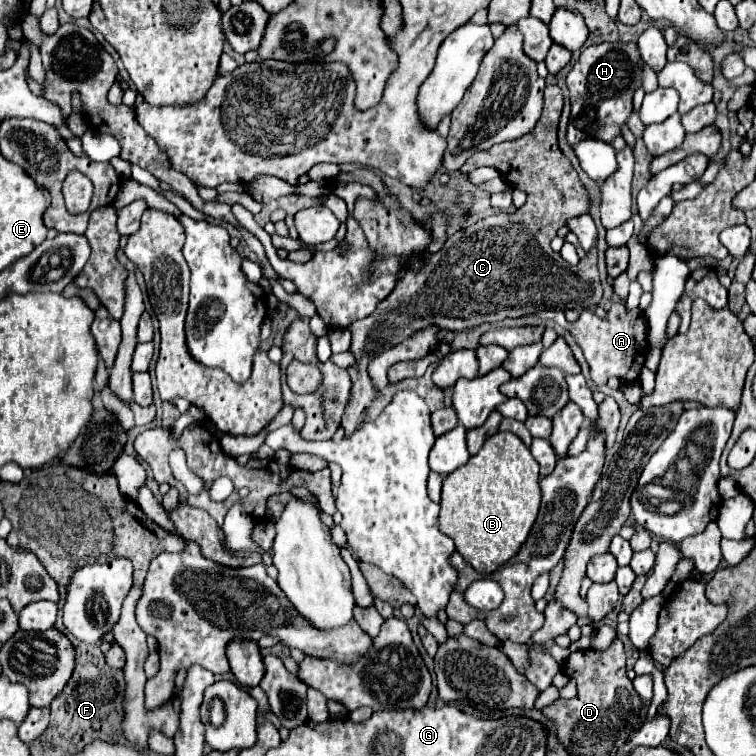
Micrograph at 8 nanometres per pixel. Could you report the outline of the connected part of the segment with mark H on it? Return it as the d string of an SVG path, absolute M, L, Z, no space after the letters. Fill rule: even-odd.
M602 42L584 48L578 62L566 76L566 84L572 100L572 114L568 124L568 144L576 146L582 140L594 138L612 142L622 136L622 126L628 122L632 98L636 88L642 86L642 56L636 42ZM612 94L612 96L604 96Z

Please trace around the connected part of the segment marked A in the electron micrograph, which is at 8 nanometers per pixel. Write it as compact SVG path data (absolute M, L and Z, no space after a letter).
M616 302L616 304L612 304L612 308L610 308L610 312L608 312L608 316L606 318L598 318L594 312L590 312L590 310L584 310L582 314L580 314L580 318L578 318L578 325L570 324L568 320L565 318L565 314L562 312L564 316L560 316L560 314L556 314L556 324L560 324L562 328L566 328L566 330L570 330L572 332L572 336L578 340L578 346L582 348L582 352L584 352L584 356L586 356L586 362L590 364L590 374L592 374L592 380L596 382L596 384L606 384L608 382L608 378L612 378L612 376L618 376L620 380L624 380L624 382L636 382L638 380L638 374L640 374L640 368L644 366L644 360L646 360L646 354L648 354L648 344L646 344L646 320L642 318L642 312L640 310L626 310L624 308L624 302Z

